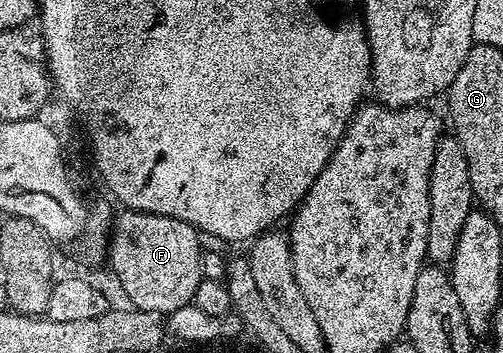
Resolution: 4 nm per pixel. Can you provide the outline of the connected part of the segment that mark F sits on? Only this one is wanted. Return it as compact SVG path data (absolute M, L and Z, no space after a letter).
M125 209L119 210L113 216L112 226L110 228L110 237L108 240L108 263L110 259L110 267L114 270L114 275L118 278L118 283L122 286L122 291L124 294L130 298L129 306L131 308L147 311L153 315L161 315L163 317L168 317L176 309L181 307L191 306L194 302L194 294L196 293L196 285L200 285L200 281L203 279L201 271L201 257L204 250L203 244L198 244L198 239L200 240L199 232L195 231L192 225L188 225L184 221L180 221L176 217L164 217L163 215L157 215L156 213L144 213L143 211L128 211Z

